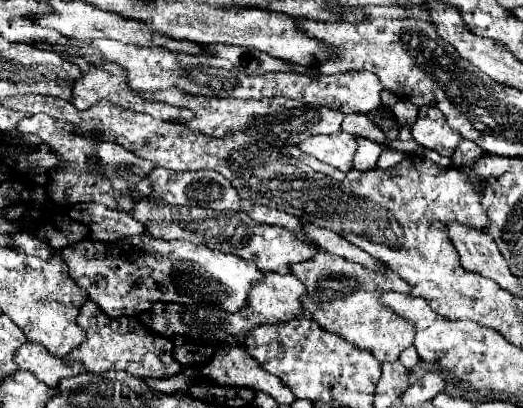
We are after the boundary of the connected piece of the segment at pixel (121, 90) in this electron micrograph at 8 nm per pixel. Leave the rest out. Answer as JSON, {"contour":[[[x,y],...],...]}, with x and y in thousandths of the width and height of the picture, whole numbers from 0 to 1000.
{"contour":[[[122,140],[126,150],[141,154],[153,164],[153,179],[157,189],[138,199],[138,257],[149,262],[149,267],[164,267],[164,262],[176,262],[180,252],[187,252],[191,243],[207,243],[214,248],[218,257],[233,262],[233,267],[252,267],[252,272],[268,272],[268,277],[283,277],[298,292],[314,292],[314,297],[325,297],[325,292],[337,292],[337,287],[352,287],[352,292],[367,292],[367,277],[356,272],[356,267],[340,267],[340,262],[329,262],[321,252],[298,252],[298,248],[279,248],[272,243],[256,218],[245,213],[241,203],[241,179],[233,164],[226,164],[222,154],[199,154],[199,159],[176,159],[176,154],[164,154],[157,140]]]}

